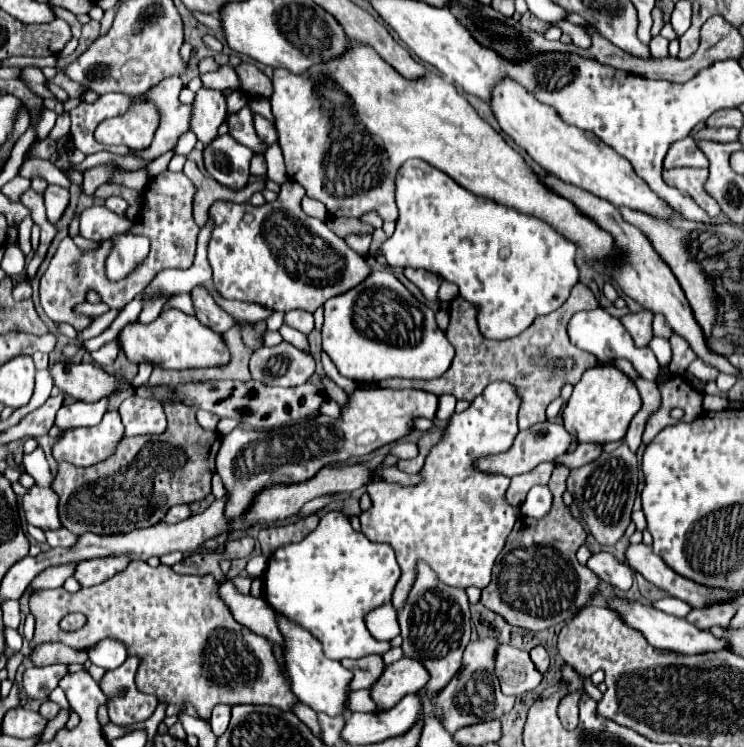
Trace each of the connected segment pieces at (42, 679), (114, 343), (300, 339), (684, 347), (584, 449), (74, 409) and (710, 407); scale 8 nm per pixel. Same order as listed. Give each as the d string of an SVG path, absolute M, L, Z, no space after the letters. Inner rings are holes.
M66 665L32 667L24 671L24 691L30 699L46 701L58 681L66 675Z
M116 337L116 339L112 339L110 343L106 343L104 347L100 347L100 349L92 355L92 361L98 363L98 365L102 365L102 367L112 365L114 359L116 359L116 355L118 355L118 351L120 351L120 341L118 341L118 337Z
M282 325L282 327L278 329L278 333L282 335L282 339L284 339L284 341L288 341L288 343L296 345L296 347L298 347L298 349L302 349L302 351L308 351L308 339L306 339L300 331L296 331L296 329L288 327L288 325Z
M676 335L676 343L670 345L672 345L672 361L668 369L674 375L682 375L688 369L688 365L696 359L696 353L690 349L688 343L684 343L684 339L680 339L680 335Z
M580 443L574 453L566 453L566 455L562 455L562 457L558 457L556 463L566 465L566 467L570 467L570 469L582 467L582 465L594 461L596 457L600 457L602 449L604 449L604 447L596 447L596 443L586 443L586 445Z
M104 399L98 403L72 403L58 409L54 425L60 431L74 429L74 427L90 427L92 423L98 423L104 413L106 413Z
M704 394L702 408L705 411L718 411L727 407L727 399L717 396Z

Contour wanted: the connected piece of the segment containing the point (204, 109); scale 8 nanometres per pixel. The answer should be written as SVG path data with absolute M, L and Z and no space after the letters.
M200 87L192 103L192 131L206 143L210 143L224 121L226 95L218 89Z

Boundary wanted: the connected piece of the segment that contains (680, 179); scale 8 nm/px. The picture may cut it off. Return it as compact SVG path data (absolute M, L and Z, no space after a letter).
M676 167L676 169L664 169L664 183L670 187L690 195L710 217L720 213L720 205L716 199L712 199L704 191L704 183L708 179L708 169L696 169L696 167Z

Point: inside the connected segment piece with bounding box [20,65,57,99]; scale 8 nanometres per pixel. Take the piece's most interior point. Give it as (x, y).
(33, 77)

